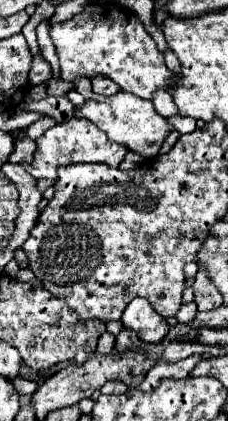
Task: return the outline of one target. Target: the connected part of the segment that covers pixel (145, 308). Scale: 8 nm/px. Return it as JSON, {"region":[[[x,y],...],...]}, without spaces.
{"region":[[[136,297],[126,305],[120,321],[126,329],[132,329],[144,343],[160,343],[170,329],[166,319],[156,315],[150,301],[144,301],[142,297]]]}

